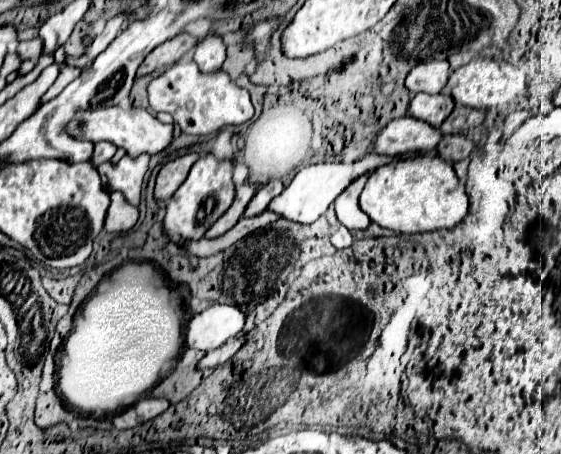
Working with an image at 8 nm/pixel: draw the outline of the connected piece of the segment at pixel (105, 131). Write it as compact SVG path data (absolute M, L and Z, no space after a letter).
M109 106L95 110L77 110L73 120L67 122L65 132L77 140L89 140L93 144L111 142L117 148L123 148L129 156L139 156L141 152L157 154L163 148L167 148L173 136L173 124L159 122L153 114L139 106L131 106L129 110L123 110L121 106Z

